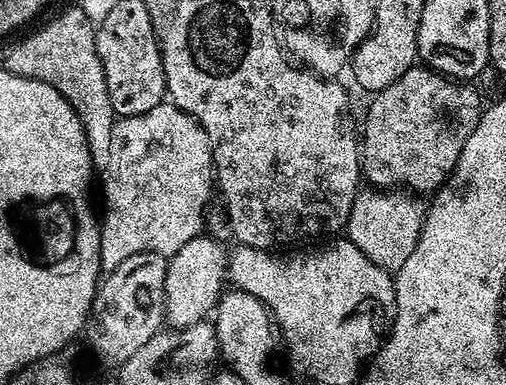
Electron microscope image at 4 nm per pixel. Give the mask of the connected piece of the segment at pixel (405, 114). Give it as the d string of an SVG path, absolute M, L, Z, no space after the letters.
M414 66L403 74L391 86L376 93L369 104L369 113L365 116L365 136L363 132L363 176L370 180L377 190L408 190L413 194L421 192L436 193L437 189L449 179L453 168L459 162L459 154L471 138L471 130L479 122L483 111L481 96L469 82L454 80L434 68Z

